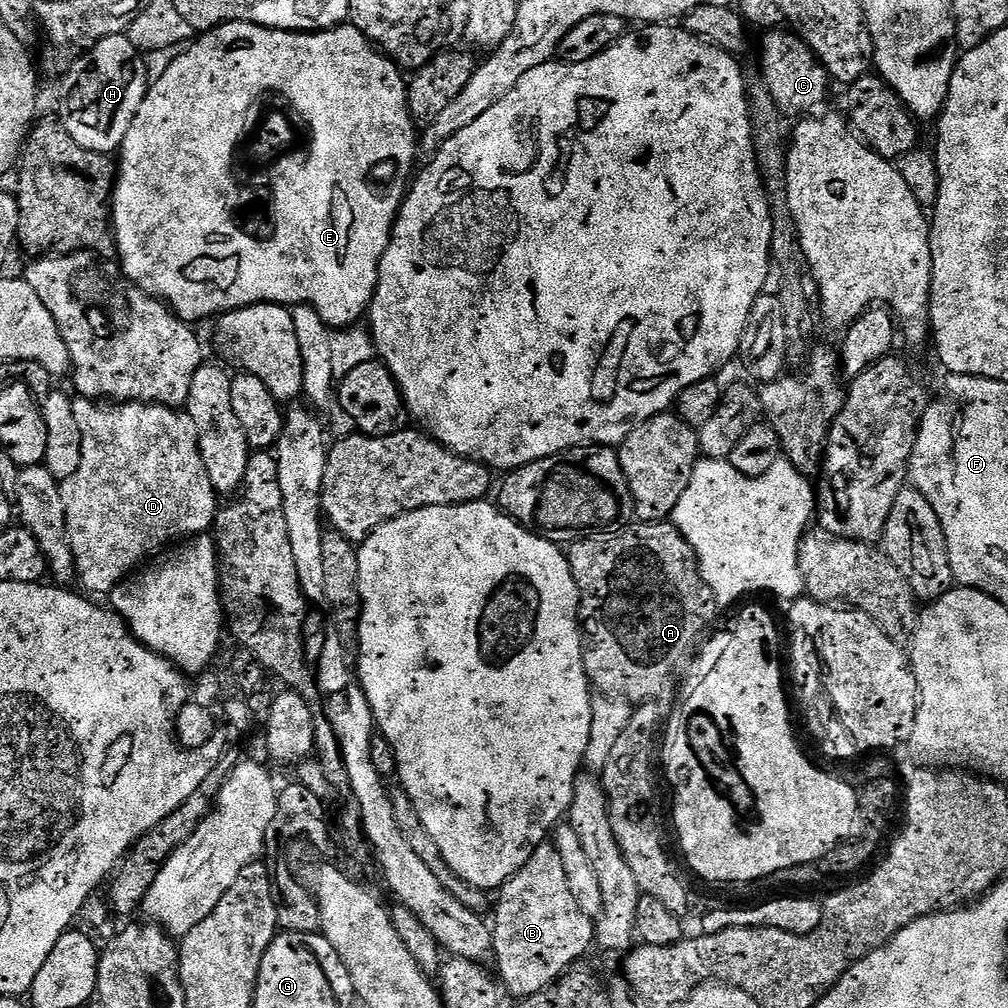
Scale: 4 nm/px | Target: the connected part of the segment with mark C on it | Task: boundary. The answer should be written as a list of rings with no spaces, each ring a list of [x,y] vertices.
[[[768,30],[763,33],[764,41],[760,44],[760,72],[770,96],[777,104],[777,110],[784,118],[796,116],[804,118],[816,114],[828,100],[830,77],[821,66],[820,60],[808,49],[808,45],[799,35],[785,30]]]

